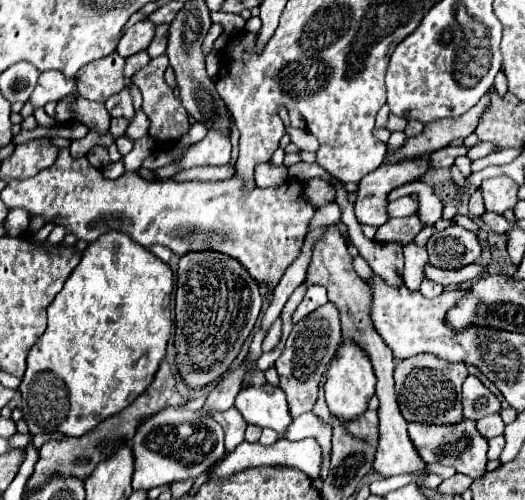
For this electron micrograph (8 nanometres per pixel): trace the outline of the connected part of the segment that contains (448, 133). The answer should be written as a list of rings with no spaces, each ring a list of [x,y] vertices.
[[[485,95],[485,99],[481,99],[475,107],[471,107],[465,115],[457,119],[441,119],[425,125],[421,135],[407,139],[397,153],[391,153],[385,157],[385,163],[397,163],[401,159],[429,155],[437,149],[447,147],[453,139],[465,139],[475,131],[481,115],[485,113],[485,107],[489,107],[489,95]]]

